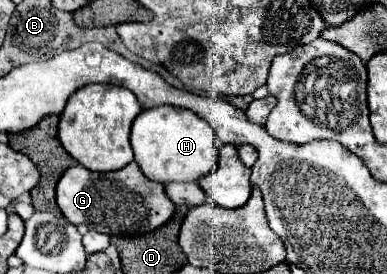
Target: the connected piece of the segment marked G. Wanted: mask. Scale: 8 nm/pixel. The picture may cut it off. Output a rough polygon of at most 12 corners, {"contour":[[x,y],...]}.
{"contour":[[131,161],[69,167],[57,205],[73,225],[137,237],[169,221],[165,187]]}

